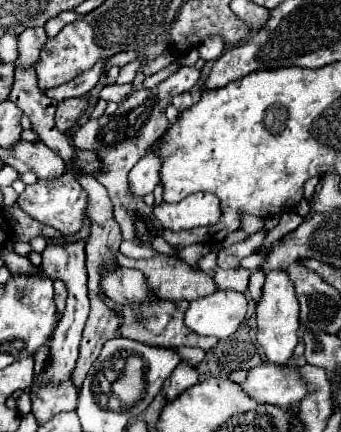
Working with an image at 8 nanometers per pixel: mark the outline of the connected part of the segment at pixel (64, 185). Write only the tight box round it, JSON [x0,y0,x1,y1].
[20,163,86,235]

